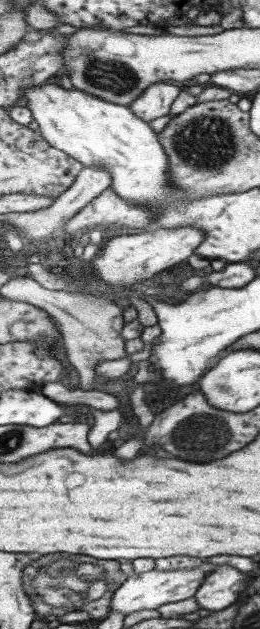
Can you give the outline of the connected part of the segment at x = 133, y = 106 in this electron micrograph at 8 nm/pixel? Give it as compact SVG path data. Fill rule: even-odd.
M155 82L129 104L130 112L144 122L166 116L172 101L180 91L178 87L171 83Z

